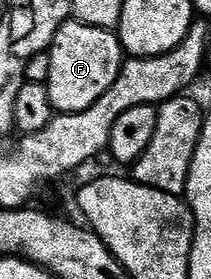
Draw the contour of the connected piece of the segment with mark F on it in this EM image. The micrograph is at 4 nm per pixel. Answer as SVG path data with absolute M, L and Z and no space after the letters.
M72 18L60 27L58 34L52 39L48 57L50 74L47 86L50 102L57 113L63 114L81 112L94 106L94 102L98 102L98 98L102 98L102 94L106 94L106 90L114 86L120 68L124 65L126 53L115 31L81 24L79 20Z

